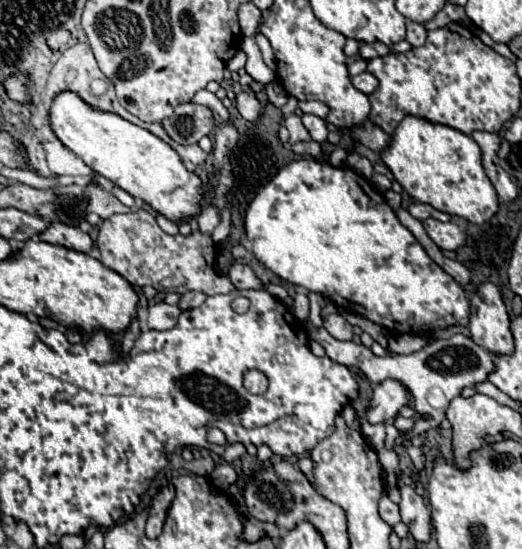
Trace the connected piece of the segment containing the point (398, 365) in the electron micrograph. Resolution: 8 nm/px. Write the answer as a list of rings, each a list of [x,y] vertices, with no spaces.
[[[325,328],[317,330],[311,334],[313,340],[317,340],[327,356],[339,364],[345,366],[357,366],[371,382],[383,382],[387,378],[401,382],[409,396],[411,396],[411,404],[417,412],[427,412],[431,416],[431,420],[418,421],[414,427],[405,433],[403,445],[406,452],[412,459],[416,472],[421,475],[425,466],[426,456],[420,448],[412,445],[411,438],[427,429],[439,428],[439,424],[445,420],[445,412],[447,406],[451,402],[451,398],[459,396],[463,388],[475,388],[475,384],[487,382],[487,374],[491,374],[491,370],[495,370],[495,366],[491,366],[491,358],[493,354],[487,352],[485,348],[477,346],[473,340],[469,340],[463,334],[453,334],[451,338],[433,338],[431,344],[427,344],[425,348],[407,354],[407,356],[373,356],[373,352],[369,348],[365,348],[363,344],[357,342],[341,342],[335,340]]]

